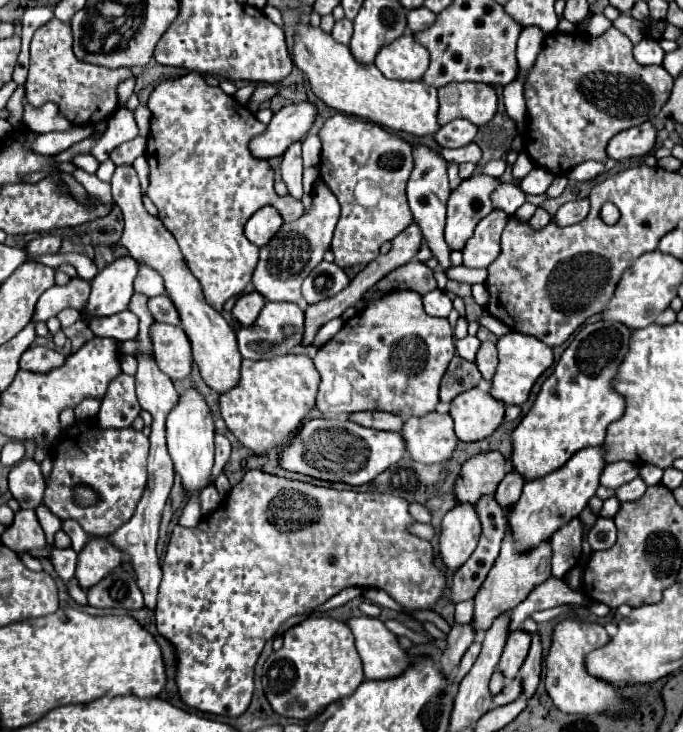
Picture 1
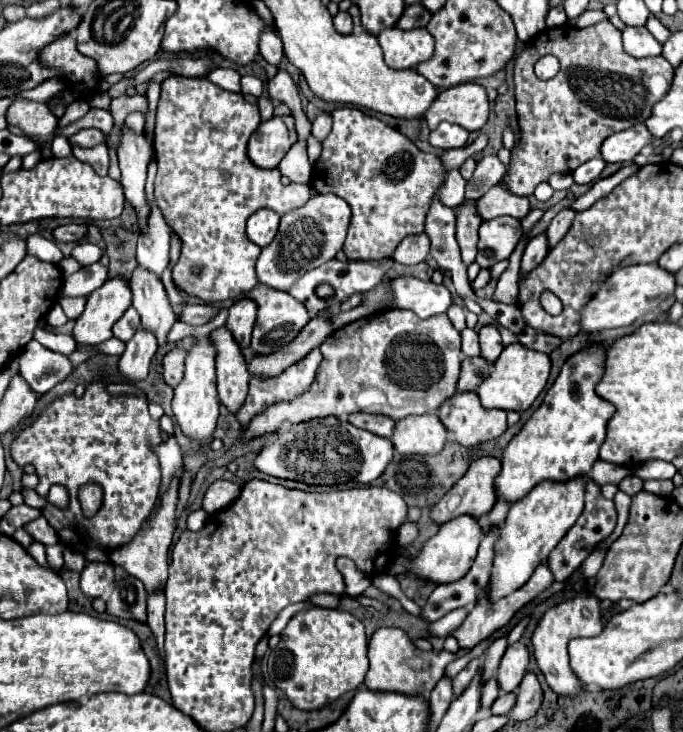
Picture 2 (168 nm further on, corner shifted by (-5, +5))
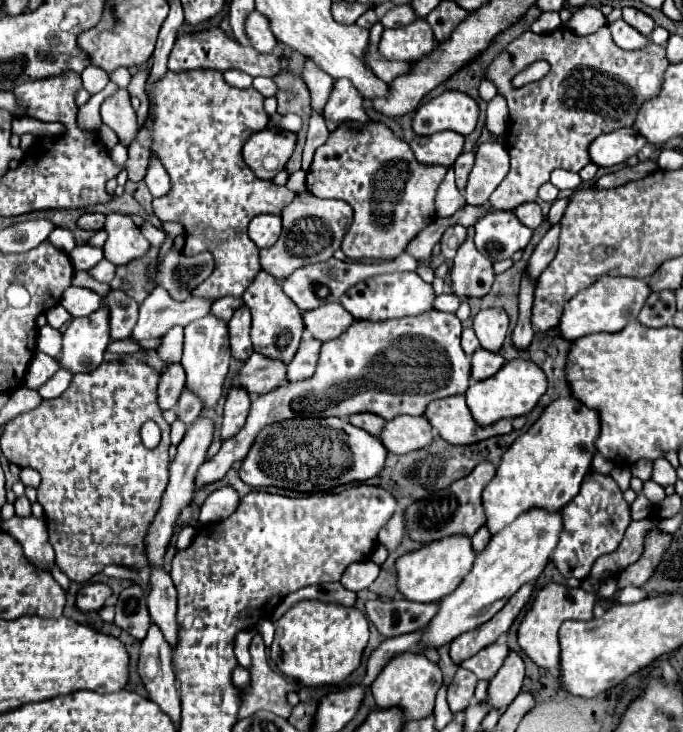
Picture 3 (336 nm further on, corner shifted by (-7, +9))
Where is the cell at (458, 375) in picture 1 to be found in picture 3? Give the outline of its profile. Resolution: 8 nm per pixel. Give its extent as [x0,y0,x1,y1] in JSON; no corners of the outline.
[471,348,505,380]

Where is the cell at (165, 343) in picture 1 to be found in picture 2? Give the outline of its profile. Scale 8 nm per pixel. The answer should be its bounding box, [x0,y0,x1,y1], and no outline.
[163,348,185,388]

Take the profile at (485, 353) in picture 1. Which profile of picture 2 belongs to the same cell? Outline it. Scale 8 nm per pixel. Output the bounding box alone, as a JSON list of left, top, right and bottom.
[479,324,503,364]

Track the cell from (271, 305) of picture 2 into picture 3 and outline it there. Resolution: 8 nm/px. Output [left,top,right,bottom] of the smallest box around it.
[241,270,305,364]

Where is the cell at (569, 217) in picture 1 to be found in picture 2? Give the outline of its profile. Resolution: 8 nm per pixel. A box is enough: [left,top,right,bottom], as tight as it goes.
[545,208,575,250]

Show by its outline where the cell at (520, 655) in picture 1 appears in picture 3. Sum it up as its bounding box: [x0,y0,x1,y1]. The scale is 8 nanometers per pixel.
[487,652,525,712]

